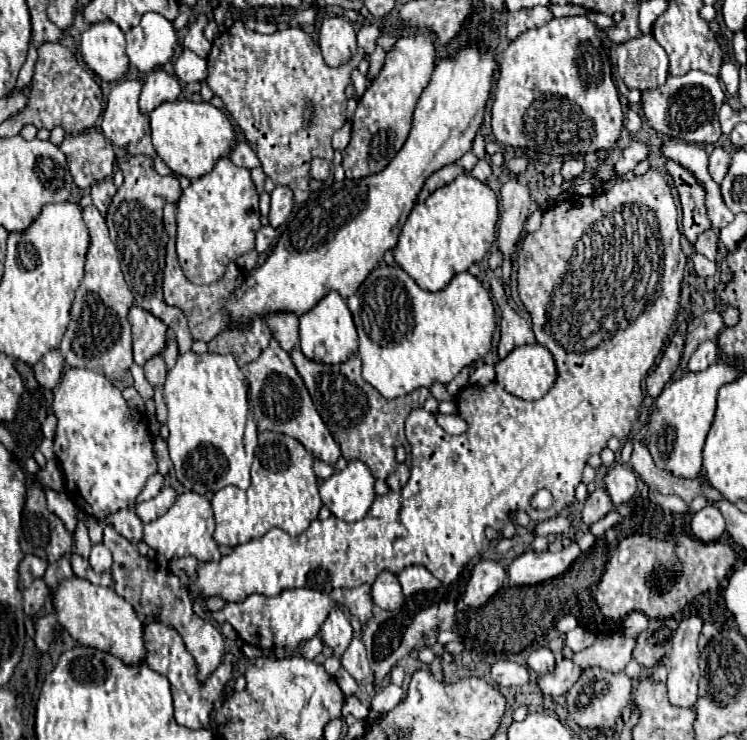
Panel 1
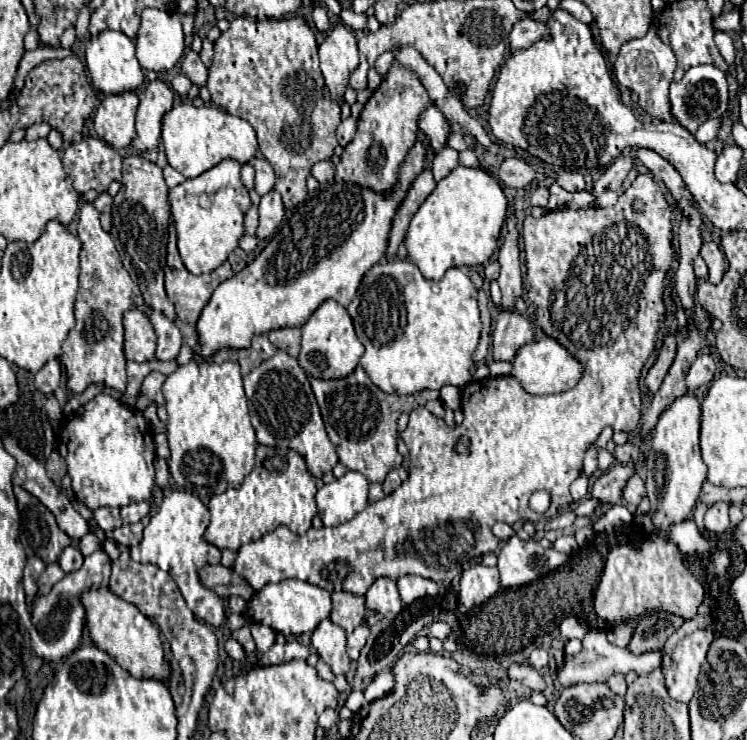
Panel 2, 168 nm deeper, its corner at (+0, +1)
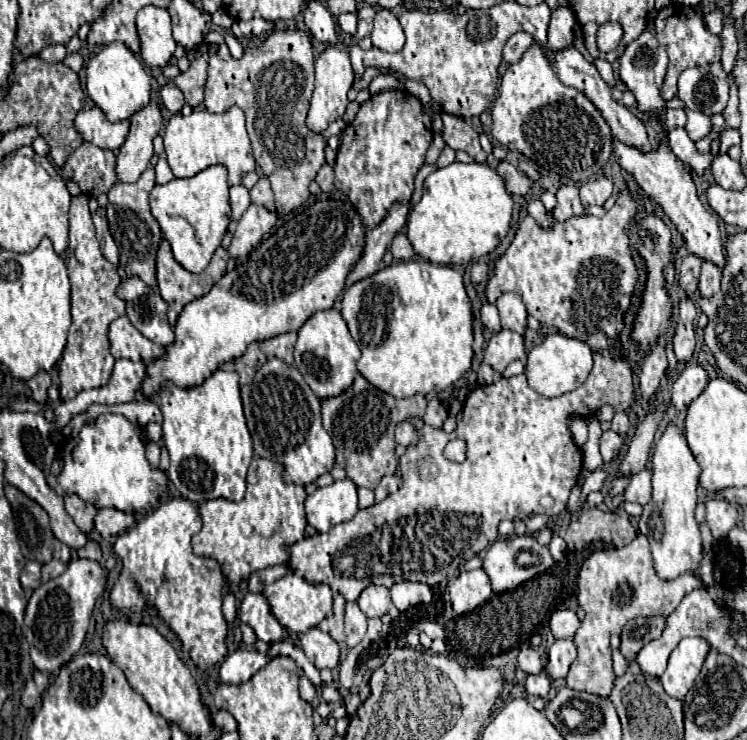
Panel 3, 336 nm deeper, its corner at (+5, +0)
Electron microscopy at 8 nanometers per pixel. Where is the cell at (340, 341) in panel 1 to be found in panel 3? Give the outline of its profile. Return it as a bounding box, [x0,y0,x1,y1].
[294,307,360,397]

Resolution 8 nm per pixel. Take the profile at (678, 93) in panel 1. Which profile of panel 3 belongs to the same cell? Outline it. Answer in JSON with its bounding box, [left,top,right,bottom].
[678,63,728,113]

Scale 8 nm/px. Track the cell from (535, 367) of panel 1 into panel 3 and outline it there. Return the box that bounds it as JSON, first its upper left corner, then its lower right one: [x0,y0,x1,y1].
[526,333,592,397]

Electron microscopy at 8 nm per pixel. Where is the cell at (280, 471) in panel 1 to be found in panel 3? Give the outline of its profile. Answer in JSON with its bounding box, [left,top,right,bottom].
[192,457,306,583]

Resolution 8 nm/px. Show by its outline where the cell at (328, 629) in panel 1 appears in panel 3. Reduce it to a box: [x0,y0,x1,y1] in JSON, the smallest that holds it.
[300,627,340,669]

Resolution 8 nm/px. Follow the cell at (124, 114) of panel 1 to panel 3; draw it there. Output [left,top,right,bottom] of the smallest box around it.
[76,107,130,151]

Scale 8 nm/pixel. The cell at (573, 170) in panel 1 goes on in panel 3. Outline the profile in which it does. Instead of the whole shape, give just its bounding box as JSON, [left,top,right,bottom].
[552,183,586,221]

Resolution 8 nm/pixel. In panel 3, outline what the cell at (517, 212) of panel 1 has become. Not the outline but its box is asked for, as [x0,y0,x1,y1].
[496,293,526,335]

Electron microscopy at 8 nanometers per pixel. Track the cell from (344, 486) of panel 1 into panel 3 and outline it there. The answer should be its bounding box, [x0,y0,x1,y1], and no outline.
[306,479,358,533]

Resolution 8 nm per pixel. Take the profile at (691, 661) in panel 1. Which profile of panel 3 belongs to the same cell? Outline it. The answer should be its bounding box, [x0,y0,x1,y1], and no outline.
[660,637,710,701]

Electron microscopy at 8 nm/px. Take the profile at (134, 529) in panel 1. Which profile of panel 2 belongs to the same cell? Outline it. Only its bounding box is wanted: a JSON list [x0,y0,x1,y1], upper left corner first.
[93,508,121,530]

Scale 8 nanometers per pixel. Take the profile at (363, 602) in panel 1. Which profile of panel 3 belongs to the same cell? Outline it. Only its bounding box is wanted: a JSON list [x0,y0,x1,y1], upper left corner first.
[318,593,346,643]

